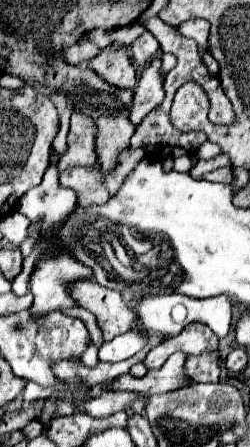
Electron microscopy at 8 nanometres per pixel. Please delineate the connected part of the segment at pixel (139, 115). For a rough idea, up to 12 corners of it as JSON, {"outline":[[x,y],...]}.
{"outline":[[155,57],[135,87],[131,121],[139,121],[165,97],[161,59]]}

